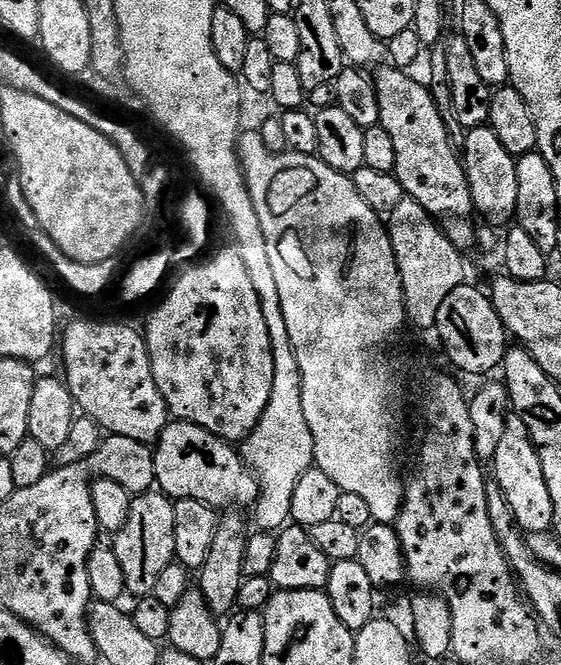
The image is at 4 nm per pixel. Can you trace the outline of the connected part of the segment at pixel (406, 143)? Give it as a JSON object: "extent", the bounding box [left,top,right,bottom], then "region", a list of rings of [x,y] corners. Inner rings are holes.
{"extent":[374,66,478,254],"region":[[[380,66],[374,81],[378,92],[379,127],[390,134],[398,153],[395,176],[402,182],[404,195],[422,206],[440,225],[446,236],[463,254],[477,247],[478,213],[464,173],[463,159],[452,142],[447,124],[429,89],[420,85],[403,68]]]}

